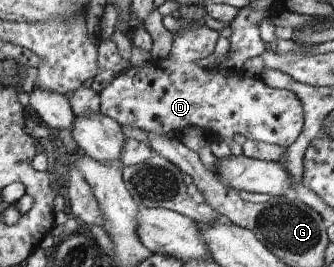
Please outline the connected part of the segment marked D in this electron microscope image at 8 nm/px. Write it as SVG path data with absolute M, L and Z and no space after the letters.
M202 24L197 28L183 30L182 32L176 34L173 50L166 59L151 58L146 66L132 66L114 78L113 82L101 92L101 114L116 120L122 127L129 126L138 128L142 131L146 131L148 134L155 133L158 135L172 136L180 135L182 130L187 130L188 128L200 128L206 134L206 136L208 136L210 141L218 143L224 141L226 144L228 144L234 141L234 138L240 134L243 135L246 140L249 139L261 141L286 148L293 146L298 141L298 138L301 137L303 127L305 126L305 108L299 97L293 91L274 89L273 87L268 86L268 84L265 84L261 76L251 78L241 72L222 73L218 70L218 68L202 68L202 66L198 64L198 60L202 59L203 57L210 56L210 54L214 52L214 48L216 48L216 44L218 44L219 37L219 32L212 30L212 28L209 28L209 26L205 24Z

